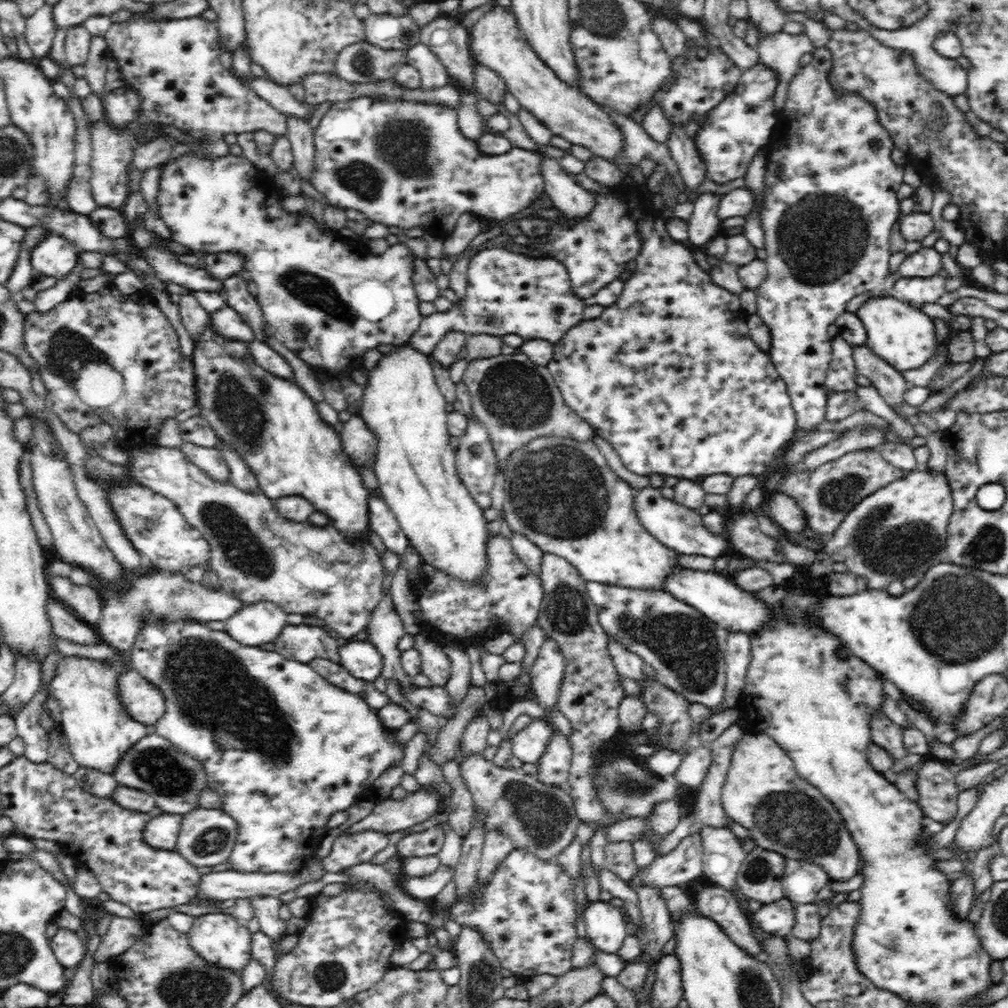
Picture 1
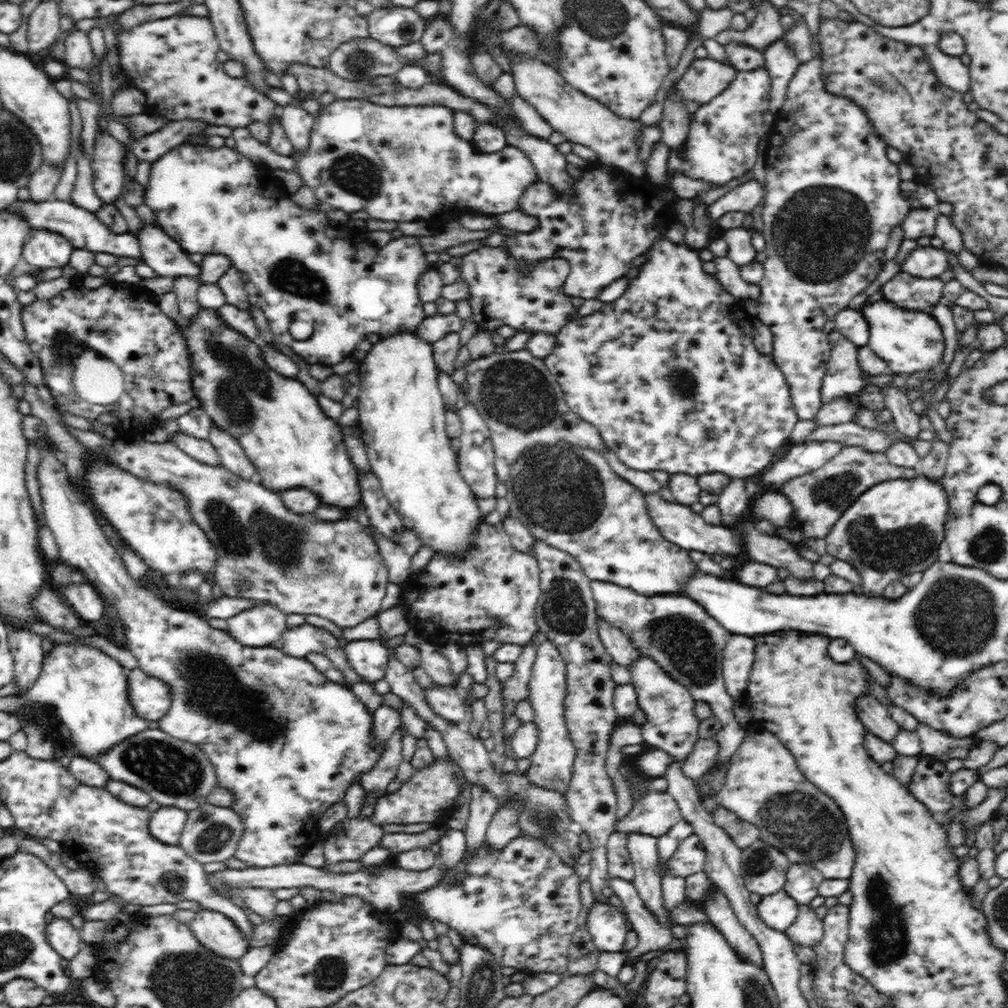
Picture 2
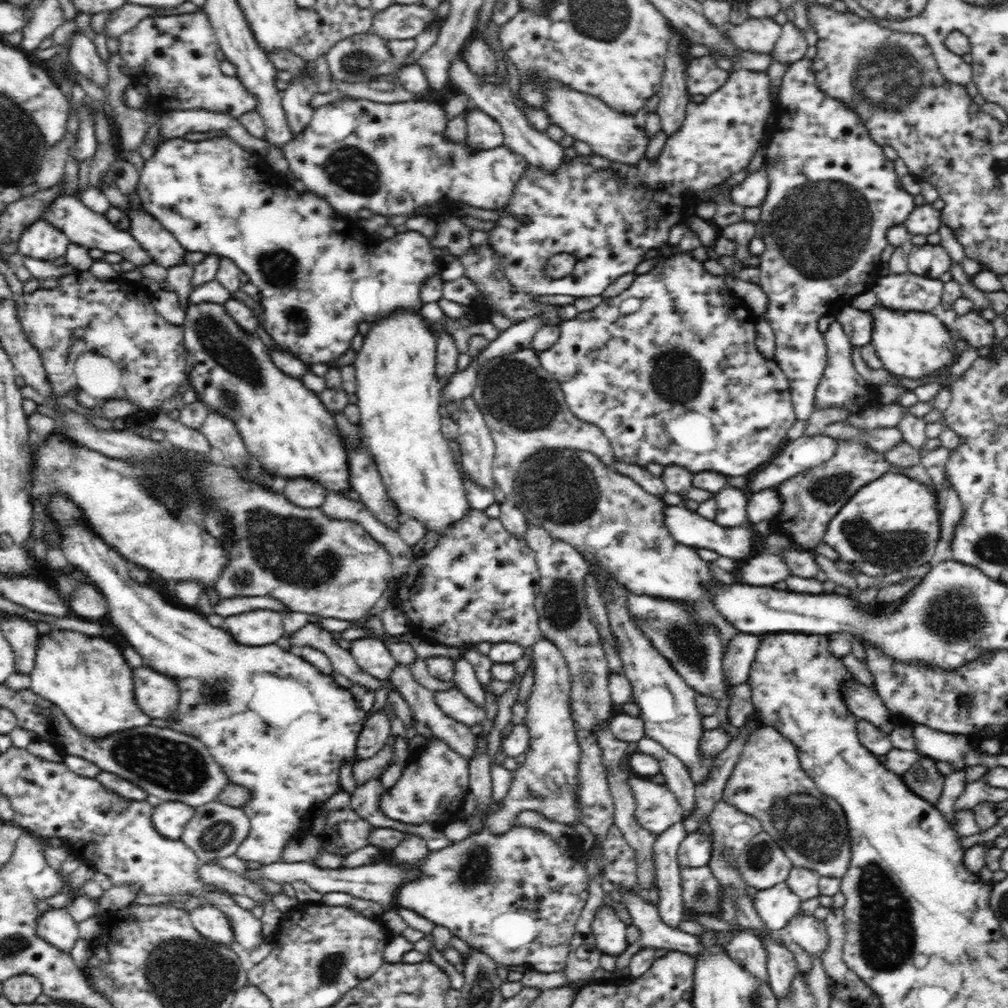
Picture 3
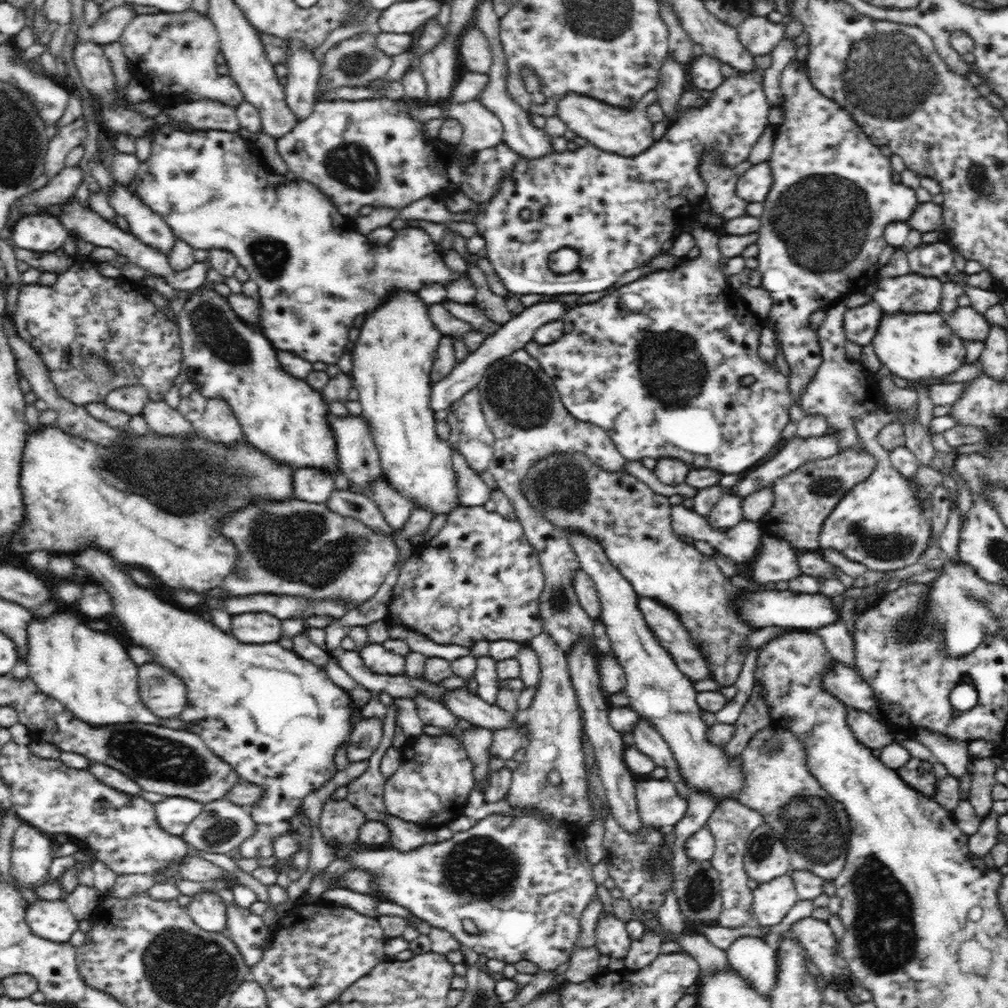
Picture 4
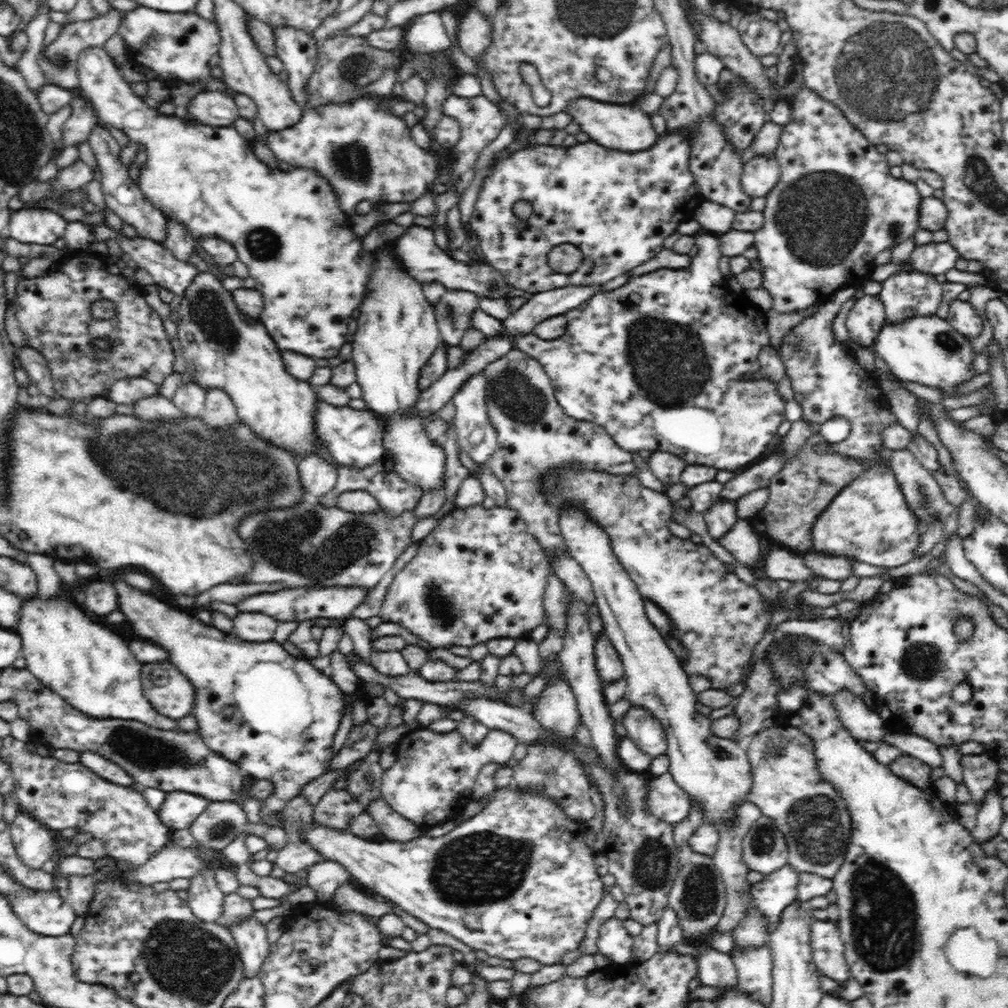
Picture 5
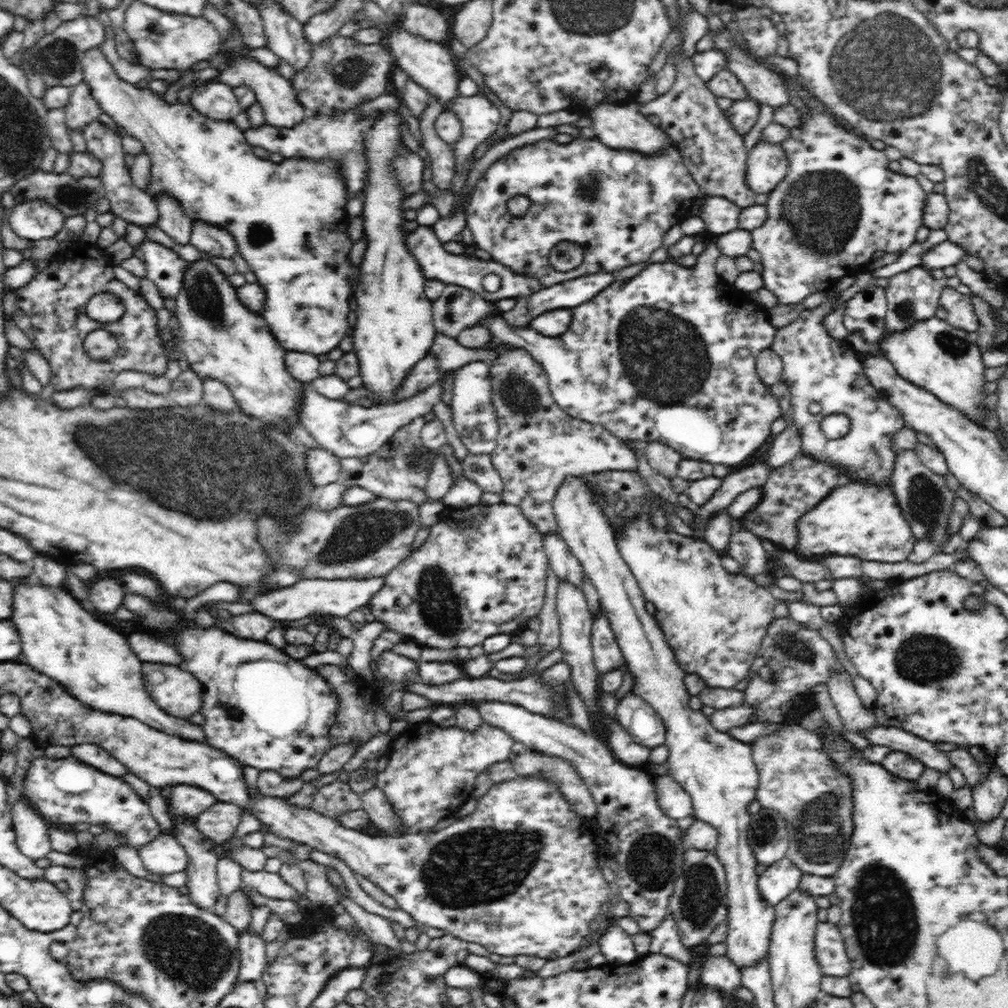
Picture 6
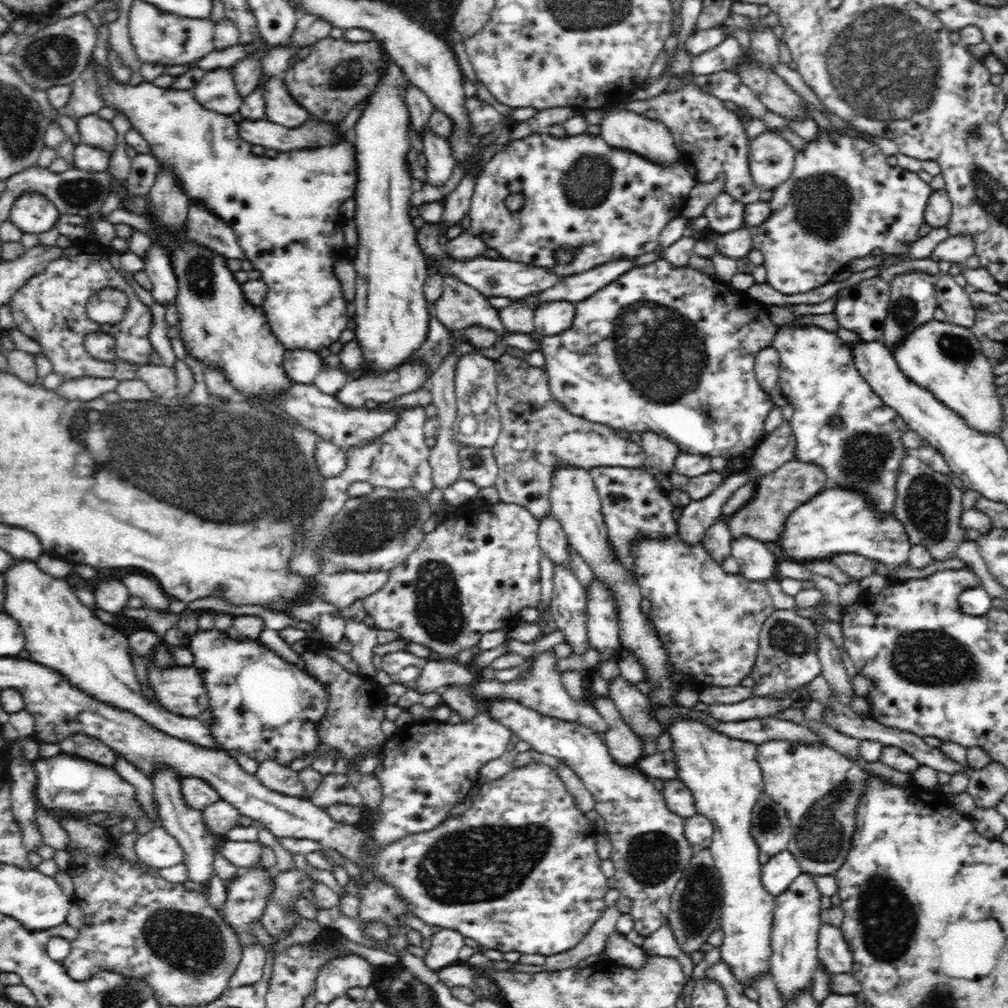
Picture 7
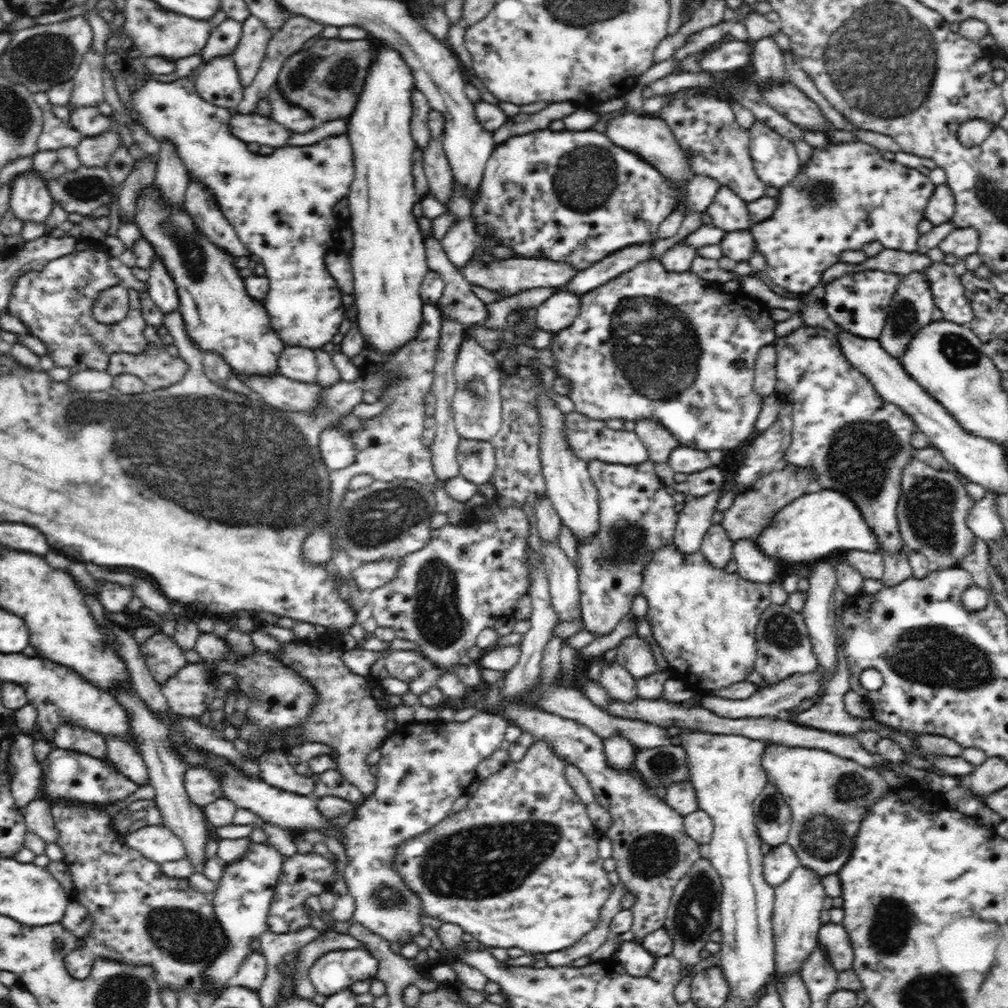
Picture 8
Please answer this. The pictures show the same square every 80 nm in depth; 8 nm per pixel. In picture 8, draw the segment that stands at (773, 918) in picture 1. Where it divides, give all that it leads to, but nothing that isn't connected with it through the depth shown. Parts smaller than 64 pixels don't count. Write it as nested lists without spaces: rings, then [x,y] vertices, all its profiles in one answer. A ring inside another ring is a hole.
[[[786,842],[776,848],[770,848],[770,852],[763,856],[765,881],[772,888],[776,888],[801,865],[795,850]]]

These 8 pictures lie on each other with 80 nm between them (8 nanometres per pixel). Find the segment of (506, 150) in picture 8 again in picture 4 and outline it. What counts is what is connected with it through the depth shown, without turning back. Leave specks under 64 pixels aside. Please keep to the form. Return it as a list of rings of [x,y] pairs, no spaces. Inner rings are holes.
[[[736,71],[732,76],[725,78],[724,82],[718,88],[715,88],[703,109],[686,110],[676,123],[668,126],[664,136],[657,143],[654,143],[654,146],[650,150],[646,149],[644,152],[638,153],[638,156],[622,156],[620,153],[604,152],[602,149],[596,148],[591,144],[580,147],[580,150],[576,150],[576,152],[565,151],[564,154],[558,154],[557,151],[554,151],[546,154],[546,156],[542,156],[542,158],[526,158],[525,156],[520,156],[518,158],[518,164],[514,164],[514,168],[499,181],[494,196],[490,200],[478,204],[477,208],[479,208],[479,213],[475,212],[474,224],[477,228],[477,234],[486,241],[484,254],[489,259],[507,290],[517,295],[546,294],[548,296],[552,294],[590,294],[590,292],[600,292],[611,287],[618,280],[618,277],[622,276],[625,272],[634,270],[648,263],[654,257],[658,256],[658,254],[661,254],[660,250],[662,250],[664,242],[668,238],[673,238],[672,232],[678,226],[680,226],[680,229],[683,229],[685,226],[689,226],[694,222],[694,220],[680,220],[680,218],[676,218],[676,210],[678,210],[680,216],[688,218],[690,212],[696,210],[696,204],[690,204],[690,202],[698,202],[706,194],[706,183],[703,182],[702,175],[698,174],[698,157],[702,153],[702,150],[704,148],[716,150],[721,155],[721,160],[725,165],[738,166],[740,162],[744,162],[749,157],[756,140],[758,140],[766,126],[770,125],[768,123],[768,110],[772,107],[767,102],[767,97],[763,90],[763,82],[764,79],[762,78],[761,72],[752,71],[744,73]],[[524,208],[530,210],[530,220],[525,221],[520,217],[520,212]],[[560,248],[571,248],[581,256],[578,268],[571,273],[558,275],[550,270],[549,256],[552,252],[560,250]]]

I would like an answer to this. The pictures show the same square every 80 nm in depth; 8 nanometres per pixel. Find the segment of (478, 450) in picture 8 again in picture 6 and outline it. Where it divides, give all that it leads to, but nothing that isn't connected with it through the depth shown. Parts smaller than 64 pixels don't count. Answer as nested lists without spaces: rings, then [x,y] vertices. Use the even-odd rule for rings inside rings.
[[[469,453],[462,464],[463,478],[472,480],[483,492],[502,492],[502,480],[494,465],[490,455],[474,455]]]

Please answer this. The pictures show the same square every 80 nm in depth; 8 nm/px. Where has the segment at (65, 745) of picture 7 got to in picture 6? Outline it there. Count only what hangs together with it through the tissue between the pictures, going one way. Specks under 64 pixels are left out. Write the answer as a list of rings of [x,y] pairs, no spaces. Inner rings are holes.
[[[84,742],[83,744],[76,744],[76,746],[68,746],[68,749],[70,749],[72,756],[97,768],[97,770],[108,772],[110,776],[117,776],[120,779],[126,776],[126,765],[97,744]]]

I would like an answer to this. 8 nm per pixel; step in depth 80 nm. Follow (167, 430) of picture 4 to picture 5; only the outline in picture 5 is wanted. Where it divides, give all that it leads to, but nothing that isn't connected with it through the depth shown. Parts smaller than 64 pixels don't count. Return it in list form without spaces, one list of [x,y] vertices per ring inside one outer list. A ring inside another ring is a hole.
[[[160,394],[140,398],[132,407],[142,420],[148,422],[176,422],[182,418],[182,411]]]

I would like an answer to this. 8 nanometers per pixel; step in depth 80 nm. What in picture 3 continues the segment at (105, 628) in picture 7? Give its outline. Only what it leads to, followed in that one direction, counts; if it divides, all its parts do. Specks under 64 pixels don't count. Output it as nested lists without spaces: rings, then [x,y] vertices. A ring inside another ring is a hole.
[[[54,630],[50,636],[40,638],[40,646],[35,640],[34,668],[31,669],[31,691],[53,702],[62,709],[68,721],[88,738],[98,740],[107,733],[123,732],[124,729],[149,726],[152,717],[141,711],[135,695],[133,670],[120,650],[106,638],[88,638],[78,632]]]

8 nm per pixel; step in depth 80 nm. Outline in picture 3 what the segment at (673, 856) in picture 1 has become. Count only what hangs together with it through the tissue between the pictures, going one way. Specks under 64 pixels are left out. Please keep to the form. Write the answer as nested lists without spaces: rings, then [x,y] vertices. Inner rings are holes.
[[[697,830],[688,833],[677,850],[679,866],[687,866],[688,868],[707,866],[714,848],[714,843],[711,840],[712,837],[705,836]]]

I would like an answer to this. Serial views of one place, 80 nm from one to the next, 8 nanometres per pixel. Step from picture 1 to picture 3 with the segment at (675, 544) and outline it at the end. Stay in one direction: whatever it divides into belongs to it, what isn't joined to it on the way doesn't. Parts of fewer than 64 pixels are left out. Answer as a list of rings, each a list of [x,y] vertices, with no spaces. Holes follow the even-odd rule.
[[[667,506],[665,510],[665,524],[668,527],[675,541],[684,546],[706,548],[714,550],[719,556],[728,556],[734,560],[753,556],[757,538],[760,537],[753,524],[748,526],[725,527],[699,516],[697,512],[692,512],[682,506]]]

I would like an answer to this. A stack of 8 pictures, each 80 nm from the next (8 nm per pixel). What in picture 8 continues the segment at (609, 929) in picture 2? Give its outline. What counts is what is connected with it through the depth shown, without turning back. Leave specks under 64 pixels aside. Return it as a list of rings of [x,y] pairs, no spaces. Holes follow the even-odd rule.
[[[634,941],[623,942],[613,952],[613,957],[619,962],[629,975],[642,978],[650,974],[656,957]]]

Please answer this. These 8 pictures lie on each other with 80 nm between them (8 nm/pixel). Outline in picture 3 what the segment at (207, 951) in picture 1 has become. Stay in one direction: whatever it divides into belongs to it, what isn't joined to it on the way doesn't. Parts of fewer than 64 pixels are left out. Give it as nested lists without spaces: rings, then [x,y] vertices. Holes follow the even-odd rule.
[[[212,903],[197,906],[189,914],[191,924],[202,937],[230,946],[235,942],[234,932],[225,913]]]

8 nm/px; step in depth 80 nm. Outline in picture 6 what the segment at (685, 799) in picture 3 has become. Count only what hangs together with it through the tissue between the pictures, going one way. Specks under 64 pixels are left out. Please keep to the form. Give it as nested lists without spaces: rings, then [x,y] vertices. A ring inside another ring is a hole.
[[[629,691],[616,706],[618,722],[634,739],[646,748],[665,744],[663,721],[657,712],[643,699]]]

